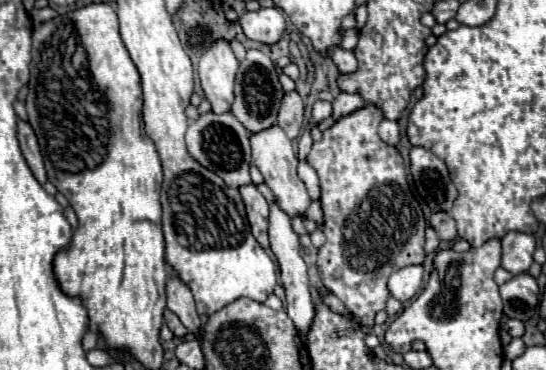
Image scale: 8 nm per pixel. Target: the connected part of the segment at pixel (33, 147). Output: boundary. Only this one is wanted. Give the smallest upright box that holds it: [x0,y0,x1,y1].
[17,122,47,184]

